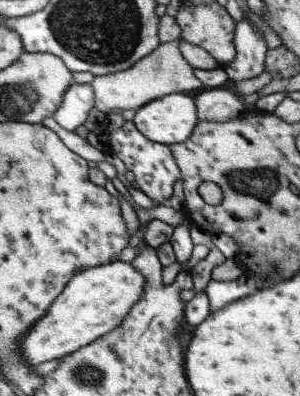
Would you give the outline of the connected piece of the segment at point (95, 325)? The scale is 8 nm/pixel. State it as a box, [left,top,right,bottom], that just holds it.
[21,260,145,366]

